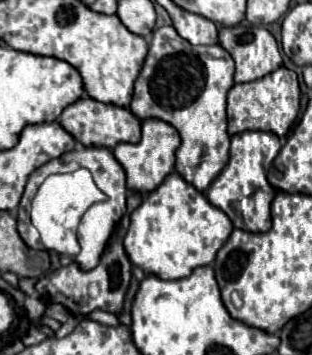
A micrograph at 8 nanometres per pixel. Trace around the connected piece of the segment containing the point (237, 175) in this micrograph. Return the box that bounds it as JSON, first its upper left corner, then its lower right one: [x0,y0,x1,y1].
[206,132,280,232]

